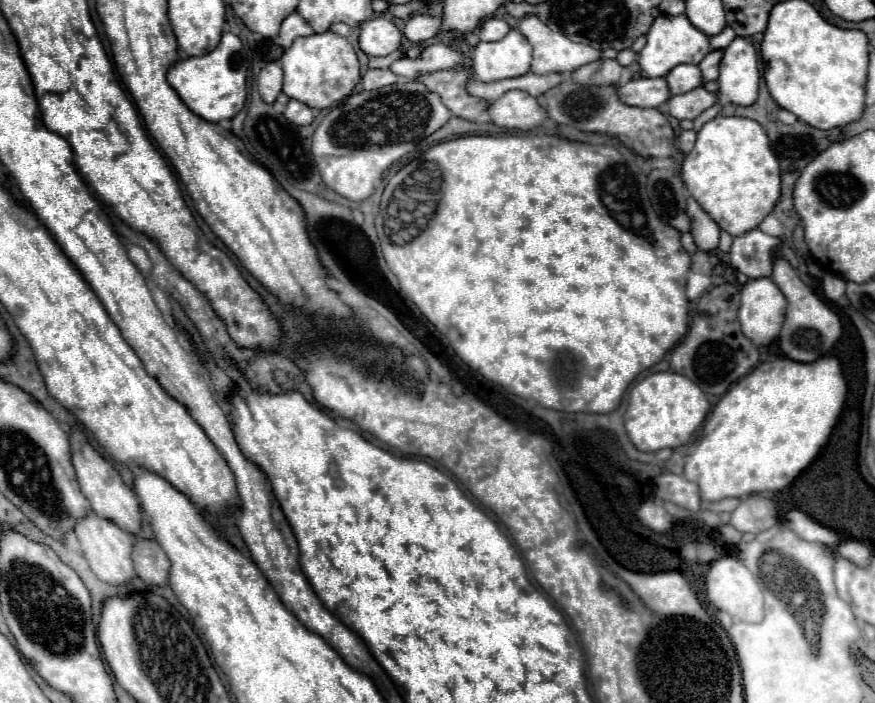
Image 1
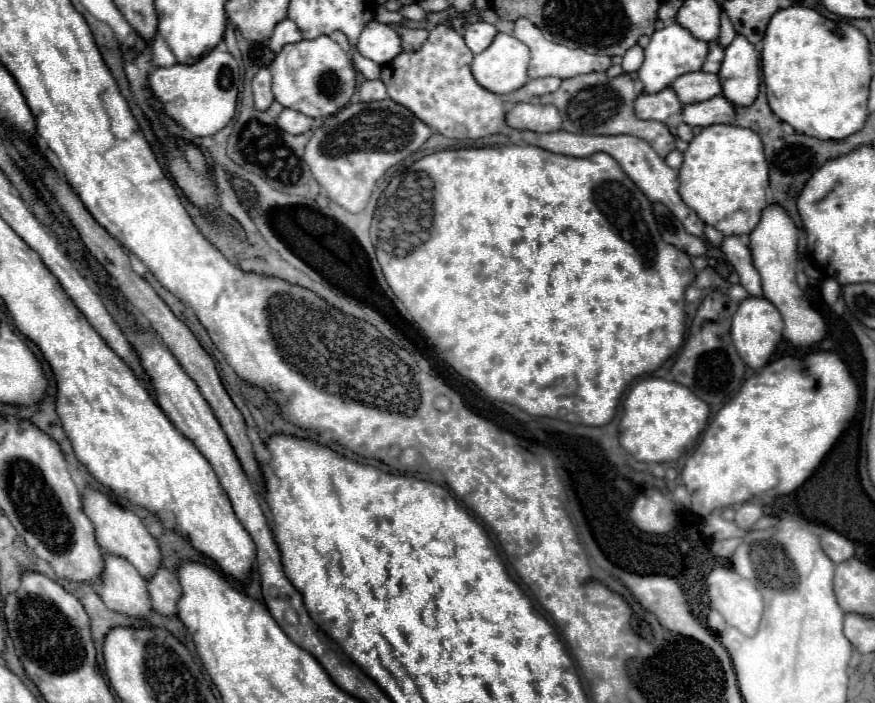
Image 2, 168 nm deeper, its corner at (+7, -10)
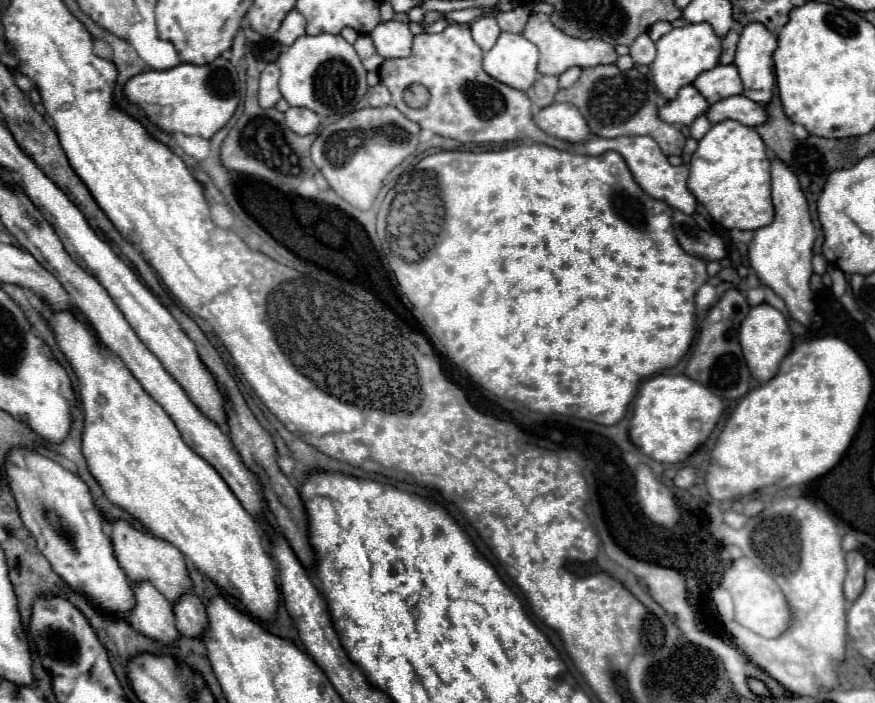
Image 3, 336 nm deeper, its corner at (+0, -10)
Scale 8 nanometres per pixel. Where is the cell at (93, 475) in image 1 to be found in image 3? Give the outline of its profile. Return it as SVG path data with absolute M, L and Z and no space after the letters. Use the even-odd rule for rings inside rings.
M111 520L111 542L115 548L115 558L125 570L129 582L151 582L157 590L161 590L161 594L165 594L165 598L169 598L171 604L177 602L177 598L181 598L185 590L193 590L185 556L169 542L149 532L135 530L125 520Z

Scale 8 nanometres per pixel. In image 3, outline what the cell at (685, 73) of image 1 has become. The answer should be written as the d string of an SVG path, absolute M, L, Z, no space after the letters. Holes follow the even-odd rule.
M721 64L713 70L703 72L693 82L693 86L707 98L709 104L715 104L723 98L729 98L729 96L743 92L743 84L741 84L741 78L739 78L735 64L727 64L727 66Z

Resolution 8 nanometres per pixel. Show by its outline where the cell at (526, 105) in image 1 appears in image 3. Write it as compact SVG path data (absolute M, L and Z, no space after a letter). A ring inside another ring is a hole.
M555 102L539 110L535 114L535 122L549 136L571 144L581 144L593 138L593 134L589 134L589 126L585 118L581 118L581 112L573 104Z

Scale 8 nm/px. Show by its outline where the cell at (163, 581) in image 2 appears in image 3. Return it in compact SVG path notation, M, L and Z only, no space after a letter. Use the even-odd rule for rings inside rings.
M185 594L179 598L179 602L173 606L175 618L177 618L177 628L181 636L185 638L203 638L209 620L205 612L205 604L193 594Z

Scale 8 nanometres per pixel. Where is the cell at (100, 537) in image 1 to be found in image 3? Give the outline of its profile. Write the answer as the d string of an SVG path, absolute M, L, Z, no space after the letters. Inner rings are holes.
M149 582L133 584L133 590L137 604L131 612L125 614L127 624L155 642L167 646L177 644L179 630L175 626L173 606L167 602L167 598Z

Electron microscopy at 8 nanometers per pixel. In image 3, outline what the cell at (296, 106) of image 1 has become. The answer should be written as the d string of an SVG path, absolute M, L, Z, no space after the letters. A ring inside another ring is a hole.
M289 108L285 112L285 122L295 134L313 134L319 128L319 116L309 108Z

